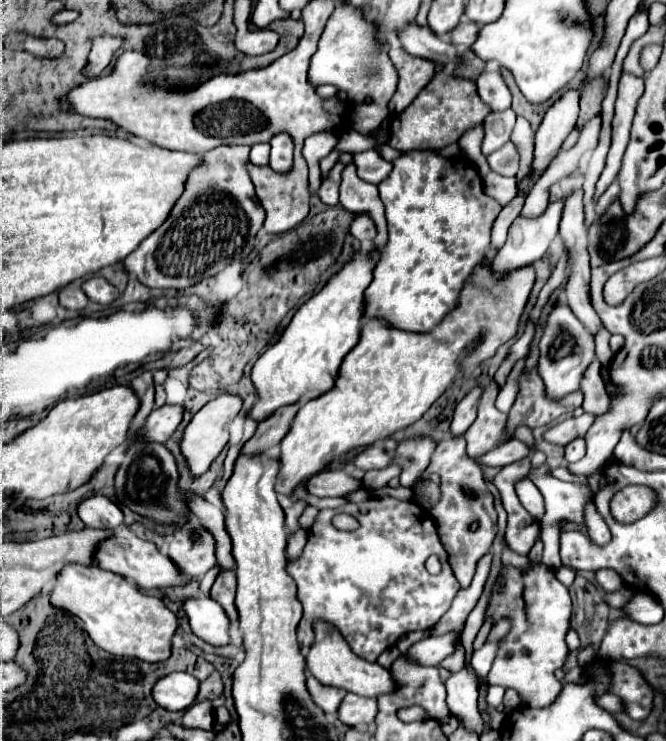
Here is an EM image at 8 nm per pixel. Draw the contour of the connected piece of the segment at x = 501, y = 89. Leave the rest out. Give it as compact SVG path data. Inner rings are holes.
M482 72L476 80L478 84L478 94L484 104L488 104L494 112L496 110L506 110L510 108L510 90L504 84L500 72Z

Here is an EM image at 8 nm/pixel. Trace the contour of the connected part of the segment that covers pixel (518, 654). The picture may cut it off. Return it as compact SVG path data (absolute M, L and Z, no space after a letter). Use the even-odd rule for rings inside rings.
M532 564L524 572L514 566L502 566L500 576L504 576L506 586L500 590L496 582L486 616L492 616L494 622L502 616L510 618L512 630L500 644L498 656L488 672L488 684L514 688L520 698L528 700L528 706L546 708L548 704L554 704L558 692L562 692L562 682L556 680L554 670L564 668L570 654L564 640L570 630L570 594L544 564Z

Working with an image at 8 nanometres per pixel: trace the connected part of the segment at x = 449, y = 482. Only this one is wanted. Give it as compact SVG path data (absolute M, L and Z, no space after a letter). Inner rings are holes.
M458 436L458 440L444 438L436 446L436 452L432 456L432 462L430 462L428 470L412 487L413 501L418 502L427 510L430 509L430 505L415 497L415 492L434 472L438 472L440 478L442 478L442 484L440 484L442 500L430 510L430 514L432 514L432 518L436 522L442 546L448 552L448 562L450 562L450 566L454 570L456 580L460 582L460 588L468 588L470 580L474 576L476 562L490 550L490 546L494 542L494 536L498 534L498 526L496 526L498 516L494 507L494 496L486 486L482 468L478 466L477 462L470 460L466 456L466 440L464 440L464 436Z

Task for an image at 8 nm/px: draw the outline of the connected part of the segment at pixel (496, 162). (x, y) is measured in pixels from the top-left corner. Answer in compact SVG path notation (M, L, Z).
M506 142L498 152L488 156L490 168L502 176L516 176L518 174L518 162L520 162L520 156L518 156L514 142Z

